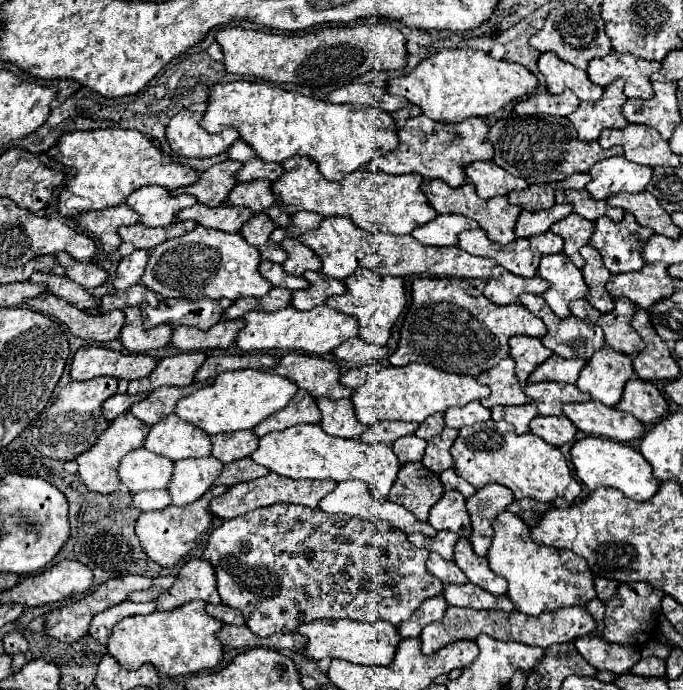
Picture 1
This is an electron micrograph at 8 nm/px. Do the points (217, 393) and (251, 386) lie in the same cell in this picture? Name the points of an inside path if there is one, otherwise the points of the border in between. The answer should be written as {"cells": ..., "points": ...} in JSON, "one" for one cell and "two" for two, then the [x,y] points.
{"cells":"one","points":[[230,395]]}

